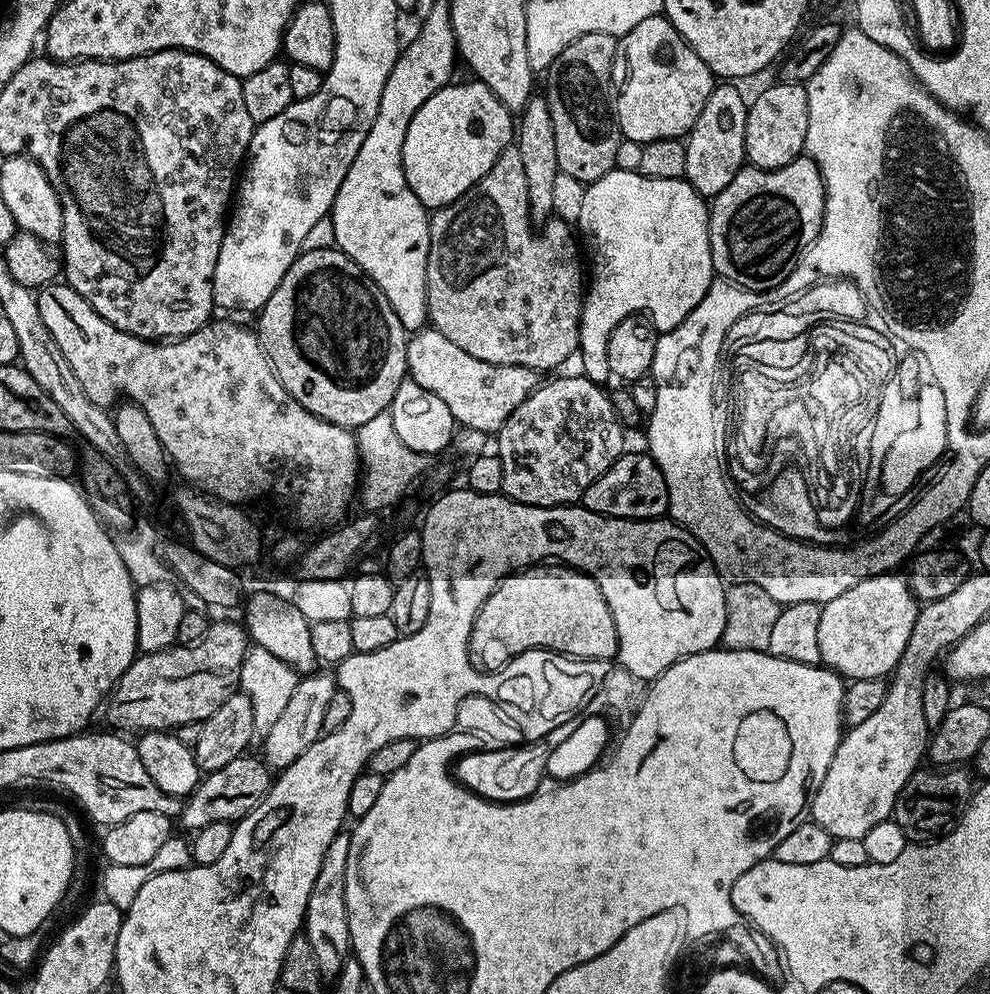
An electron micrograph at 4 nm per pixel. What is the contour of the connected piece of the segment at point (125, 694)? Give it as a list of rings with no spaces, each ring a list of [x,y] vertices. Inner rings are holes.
[[[220,620],[209,623],[206,634],[196,644],[137,655],[107,697],[108,720],[113,724],[109,725],[124,734],[151,734],[203,722],[240,688],[240,672],[249,651],[250,639],[244,624]]]

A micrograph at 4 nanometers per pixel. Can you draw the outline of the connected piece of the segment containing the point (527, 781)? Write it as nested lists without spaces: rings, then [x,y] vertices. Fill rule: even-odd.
[[[552,734],[546,744],[533,743],[527,746],[502,746],[492,750],[473,750],[457,759],[454,774],[457,781],[469,791],[493,803],[516,803],[535,795],[542,778],[547,773],[550,754],[568,734]]]

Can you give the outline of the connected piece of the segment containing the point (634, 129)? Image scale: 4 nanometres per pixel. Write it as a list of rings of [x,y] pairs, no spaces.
[[[661,14],[645,18],[643,22],[638,22],[638,26],[634,26],[634,30],[630,30],[630,34],[619,37],[616,45],[616,57],[612,63],[612,86],[616,91],[614,96],[614,115],[616,117],[616,125],[620,127],[621,137],[625,140],[633,140],[638,144],[645,145],[654,142],[658,138],[687,137],[688,133],[692,131],[694,122],[698,122],[698,114],[702,114],[702,106],[706,106],[706,98],[710,98],[714,87],[714,77],[712,71],[706,66],[706,62],[702,62],[702,58],[698,58],[696,51],[678,34],[678,30],[668,21],[667,16]]]

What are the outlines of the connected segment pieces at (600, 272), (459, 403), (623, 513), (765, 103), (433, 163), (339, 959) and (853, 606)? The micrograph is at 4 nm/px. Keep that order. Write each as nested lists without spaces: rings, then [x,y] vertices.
[[[613,168],[611,172],[607,172],[602,178],[598,178],[592,184],[587,185],[584,189],[584,197],[582,198],[582,214],[578,221],[578,232],[582,237],[582,244],[588,247],[588,256],[592,259],[592,268],[590,264],[590,279],[586,284],[584,293],[584,305],[582,306],[582,314],[580,315],[580,325],[578,326],[578,360],[580,356],[580,364],[582,367],[582,375],[587,380],[593,380],[595,384],[601,386],[607,385],[610,380],[610,358],[606,358],[606,346],[610,346],[610,334],[614,334],[614,326],[618,326],[618,322],[622,322],[622,318],[634,316],[637,314],[646,314],[648,319],[652,321],[652,325],[656,327],[657,333],[669,332],[674,330],[674,326],[678,326],[678,322],[682,322],[682,318],[686,318],[686,314],[690,314],[690,310],[694,310],[694,306],[698,306],[698,302],[702,302],[702,298],[706,294],[706,290],[714,279],[714,269],[712,266],[712,251],[710,250],[710,242],[708,241],[708,213],[709,205],[706,203],[705,197],[697,194],[688,181],[681,178],[671,180],[670,178],[650,178],[644,176],[637,171],[628,171],[626,169]]]
[[[431,326],[419,328],[408,337],[408,376],[423,390],[442,398],[460,428],[472,428],[477,434],[499,432],[506,418],[530,398],[538,383],[536,369],[482,362]]]
[[[625,451],[590,486],[582,497],[582,506],[609,520],[654,520],[668,512],[668,487],[662,470],[647,451]]]
[[[775,82],[760,92],[748,106],[744,154],[753,168],[781,168],[794,162],[804,152],[808,125],[807,87],[804,84]]]
[[[453,82],[447,88],[438,90],[430,99],[422,102],[418,114],[414,114],[414,122],[410,122],[410,130],[406,130],[406,142],[402,146],[406,182],[429,210],[445,208],[466,194],[466,190],[470,190],[470,186],[477,184],[488,173],[498,154],[502,154],[502,150],[514,140],[513,113],[508,112],[498,98],[494,98],[485,84],[471,83]]]
[[[341,830],[334,842],[330,842],[304,911],[302,934],[310,942],[310,950],[314,950],[314,962],[318,962],[318,970],[326,978],[334,978],[339,974],[340,967],[349,959],[352,946],[350,922],[346,914],[346,862],[350,859],[351,841],[351,835]]]
[[[895,571],[871,576],[858,586],[850,586],[846,594],[838,594],[820,609],[818,618],[818,654],[820,664],[832,669],[845,681],[862,678],[884,680],[892,671],[910,642],[910,630],[918,618],[921,605],[908,588],[908,581]]]

